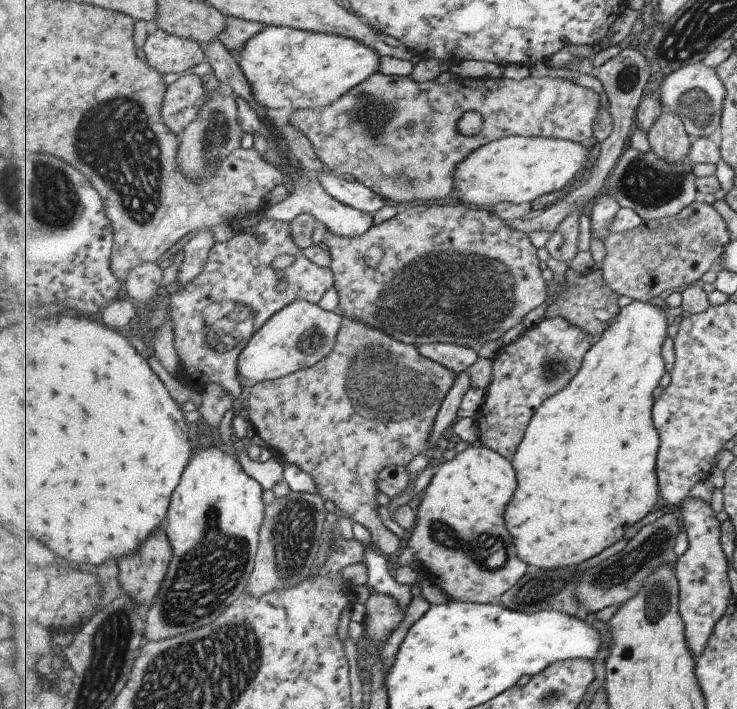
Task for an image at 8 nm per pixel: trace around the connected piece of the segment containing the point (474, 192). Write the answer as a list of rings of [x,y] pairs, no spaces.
[[[513,135],[483,144],[471,152],[455,170],[455,192],[461,203],[473,207],[495,208],[502,202],[530,203],[549,192],[563,190],[571,184],[579,170],[585,168],[591,152],[586,144],[571,140],[555,140],[543,136],[522,137]]]

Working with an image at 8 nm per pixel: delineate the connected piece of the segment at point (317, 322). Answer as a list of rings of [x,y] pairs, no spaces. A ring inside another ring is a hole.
[[[296,300],[277,312],[251,338],[242,356],[239,356],[239,372],[246,380],[255,380],[258,383],[274,381],[301,369],[311,368],[333,352],[345,320],[343,316],[325,311],[321,306]]]

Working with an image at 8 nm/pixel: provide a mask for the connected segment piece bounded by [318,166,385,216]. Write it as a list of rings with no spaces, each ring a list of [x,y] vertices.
[[[327,166],[323,172],[319,172],[318,176],[323,188],[335,200],[356,208],[359,212],[374,216],[378,210],[385,206],[385,198],[381,194],[375,194],[375,191],[371,190],[369,186],[365,186],[365,184],[361,184],[357,180],[350,182],[345,180],[343,176],[337,176]]]

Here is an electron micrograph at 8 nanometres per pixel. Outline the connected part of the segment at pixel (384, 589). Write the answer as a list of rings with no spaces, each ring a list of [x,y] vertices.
[[[365,549],[364,556],[367,567],[367,581],[365,586],[369,595],[384,594],[393,596],[399,600],[401,608],[406,611],[412,598],[409,586],[399,584],[395,578],[391,577],[383,555],[376,555],[373,551]]]

